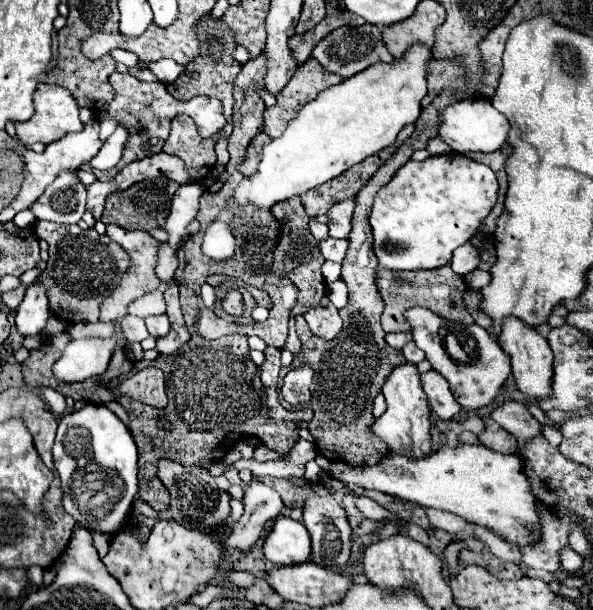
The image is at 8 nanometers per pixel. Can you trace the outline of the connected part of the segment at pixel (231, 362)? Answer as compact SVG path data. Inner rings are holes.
M194 332L190 342L186 342L180 350L154 360L154 366L160 368L166 378L168 406L164 410L134 408L134 400L120 398L120 404L128 410L128 428L140 450L138 498L154 510L162 512L168 508L164 502L164 484L156 478L158 462L164 458L176 460L184 466L204 468L206 460L220 462L226 456L230 440L238 442L248 436L258 438L266 448L288 456L290 448L300 438L296 422L276 422L268 416L260 372L248 352L250 348L246 336L234 334L208 342ZM158 416L166 416L172 422L170 432L162 432Z

